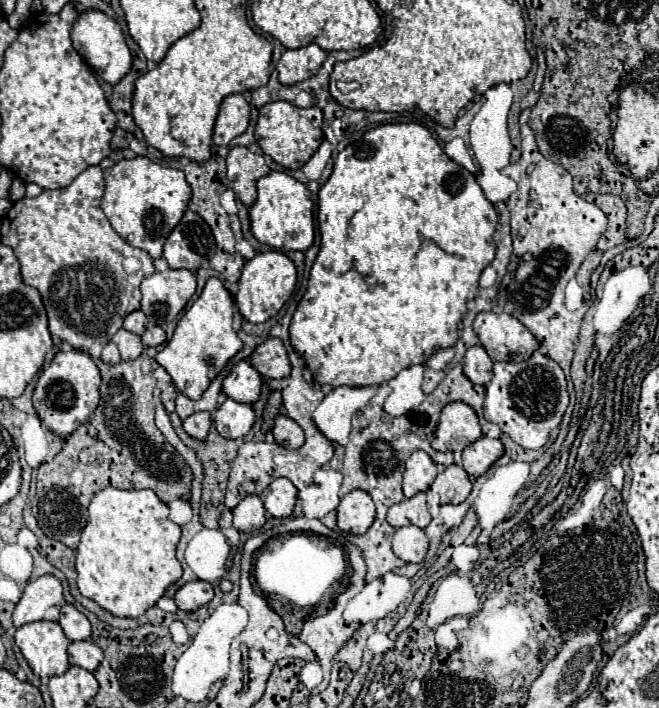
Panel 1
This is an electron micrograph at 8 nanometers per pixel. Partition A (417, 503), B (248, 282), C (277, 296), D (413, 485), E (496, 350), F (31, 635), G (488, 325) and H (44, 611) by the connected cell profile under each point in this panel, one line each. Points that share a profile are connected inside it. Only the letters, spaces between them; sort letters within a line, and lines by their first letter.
A
B C
D
E G
F
H

